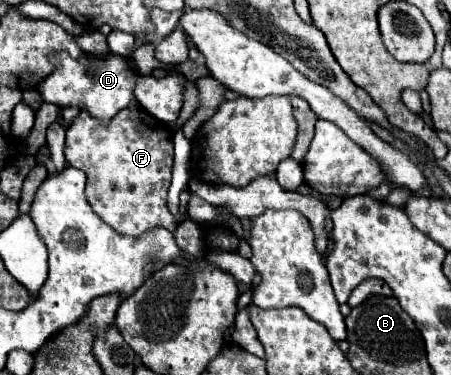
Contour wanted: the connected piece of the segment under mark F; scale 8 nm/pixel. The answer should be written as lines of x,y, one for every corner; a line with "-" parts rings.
139,104
121,110
105,126
89,114
79,114
67,128
65,158
87,174
85,196
89,204
119,234
141,236
155,226
177,228
165,202
173,168
173,132

